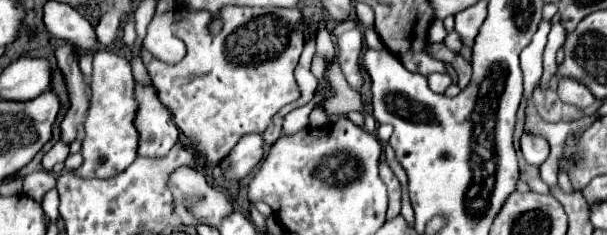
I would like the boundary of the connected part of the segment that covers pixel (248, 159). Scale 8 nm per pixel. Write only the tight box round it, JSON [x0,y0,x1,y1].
[224,135,262,179]

